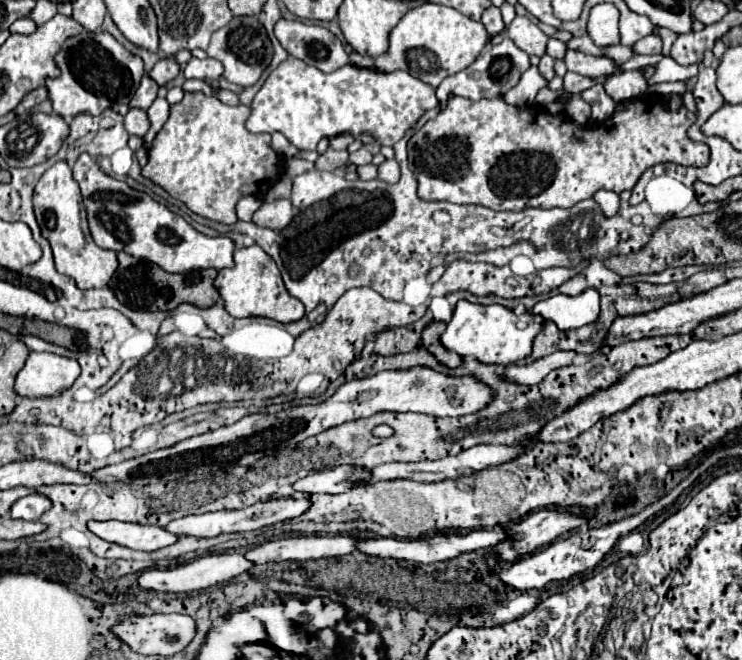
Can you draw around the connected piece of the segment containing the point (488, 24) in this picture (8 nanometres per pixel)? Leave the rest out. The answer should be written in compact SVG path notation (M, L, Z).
M489 7L483 17L481 17L481 23L485 25L485 29L491 33L491 35L501 35L505 31L505 23L501 19L501 11L497 7Z

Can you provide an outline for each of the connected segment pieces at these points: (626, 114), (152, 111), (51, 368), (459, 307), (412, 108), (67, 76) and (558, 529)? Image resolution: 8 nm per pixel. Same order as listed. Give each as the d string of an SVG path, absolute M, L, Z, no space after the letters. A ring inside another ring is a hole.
M453 95L449 99L449 105L433 115L433 119L429 119L421 129L415 131L415 135L409 139L409 169L413 171L413 175L419 181L419 191L417 195L423 201L449 201L449 203L457 203L457 205L483 205L489 207L493 211L521 211L527 207L539 207L539 209L553 209L553 207L573 207L575 203L593 197L599 189L607 189L613 193L621 193L625 189L633 189L633 185L639 181L641 173L653 165L659 163L675 163L675 165L685 165L685 167L705 167L709 163L709 147L705 143L695 143L687 137L687 129L695 123L695 115L689 113L685 107L681 107L677 113L671 113L665 109L665 99L663 97L651 97L651 95L641 95L635 97L631 101L625 101L627 109L621 111L617 109L611 119L607 121L607 127L611 129L585 129L583 125L575 123L573 119L565 117L565 115L555 115L555 117L543 117L543 109L537 105L531 107L515 107L515 105L507 105L501 97L495 99L481 99L481 101L469 101L465 97L457 97Z
M157 97L157 99L153 101L153 105L147 109L147 115L149 115L151 127L149 127L149 133L143 137L143 147L145 147L145 149L151 147L153 137L159 133L159 129L161 129L163 123L167 121L167 117L169 117L169 103L167 103L165 99L159 99L159 97Z
M31 351L15 379L15 393L29 399L57 397L73 385L79 373L81 369L75 359Z
M459 301L455 305L453 317L447 323L445 333L441 335L441 343L447 351L453 351L461 357L477 357L481 363L509 365L531 355L533 337L541 331L543 319L533 313L523 313L523 325L519 323L519 315L505 309L503 305L473 305L467 301Z
M287 57L255 95L247 129L251 133L279 131L303 151L313 151L321 137L329 139L341 133L371 133L379 145L393 145L437 103L435 89L405 71L379 73L345 65L333 73L323 73L295 57Z
M83 31L67 39L55 59L61 75L57 79L47 79L45 87L53 101L53 111L65 119L79 113L101 115L115 103L129 103L145 73L141 57L131 55L105 31Z
M551 509L535 511L525 519L521 519L519 523L505 527L505 533L509 533L509 537L505 537L505 541L499 541L491 549L501 561L513 563L521 555L533 553L535 549L549 545L555 537L583 523L587 523L587 519L569 515L565 511L551 511Z

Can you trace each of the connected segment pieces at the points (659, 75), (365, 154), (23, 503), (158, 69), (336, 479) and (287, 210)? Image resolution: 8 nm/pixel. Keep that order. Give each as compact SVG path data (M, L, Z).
M670 56L663 57L657 64L655 73L648 80L648 85L656 83L686 81L699 73L700 64L689 65L688 67L677 64Z
M361 147L359 151L349 155L349 163L353 163L353 165L367 165L367 163L371 163L371 159L373 159L373 155L365 147Z
M33 493L33 495L19 499L9 509L9 517L17 517L17 519L25 519L25 521L37 521L49 507L51 507L51 503L49 503L47 497Z
M171 57L171 59L159 59L157 65L153 67L153 71L149 73L149 77L161 87L161 85L173 81L177 77L177 73L179 73L179 65Z
M341 465L335 469L311 473L303 479L295 481L293 489L307 493L307 495L313 495L313 493L345 493L351 489L351 485L357 479L367 479L367 477L369 477L369 473L365 469Z
M277 199L273 203L263 203L253 213L253 223L259 227L267 227L273 231L281 231L291 221L291 201L289 199Z

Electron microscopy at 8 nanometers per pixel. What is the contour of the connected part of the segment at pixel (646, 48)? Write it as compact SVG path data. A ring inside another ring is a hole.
M651 33L649 37L639 39L639 41L633 45L633 51L635 51L635 53L645 53L645 55L661 53L661 45L663 45L663 39L661 39L659 35Z

